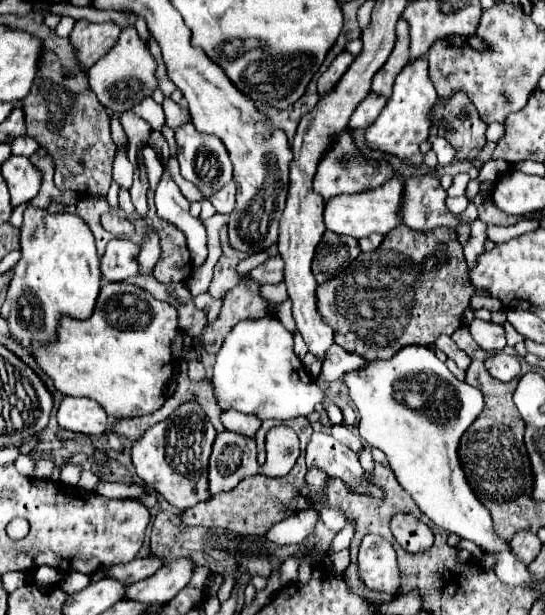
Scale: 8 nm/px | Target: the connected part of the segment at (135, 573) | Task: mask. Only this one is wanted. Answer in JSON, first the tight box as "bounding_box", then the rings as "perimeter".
{"bounding_box":[107,556,163,584],"perimeter":[[[145,556],[145,558],[135,558],[133,562],[127,562],[127,564],[113,566],[107,572],[107,576],[109,578],[117,578],[117,580],[127,582],[127,584],[133,584],[133,582],[139,582],[139,580],[155,574],[161,566],[163,566],[161,558],[157,558],[157,556]]]}

